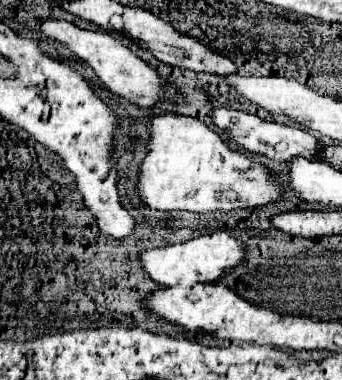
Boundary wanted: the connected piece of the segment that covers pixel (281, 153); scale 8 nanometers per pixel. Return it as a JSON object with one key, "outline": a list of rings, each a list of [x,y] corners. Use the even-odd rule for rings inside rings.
{"outline":[[[216,108],[210,114],[214,128],[218,128],[220,132],[224,132],[232,142],[236,142],[242,150],[256,154],[256,156],[268,156],[272,160],[290,160],[294,156],[304,156],[304,158],[316,158],[318,148],[322,146],[312,134],[294,128],[294,126],[284,126],[284,124],[276,124],[276,122],[268,122],[262,120],[254,114],[246,114],[240,110],[228,110],[228,108]]]}

